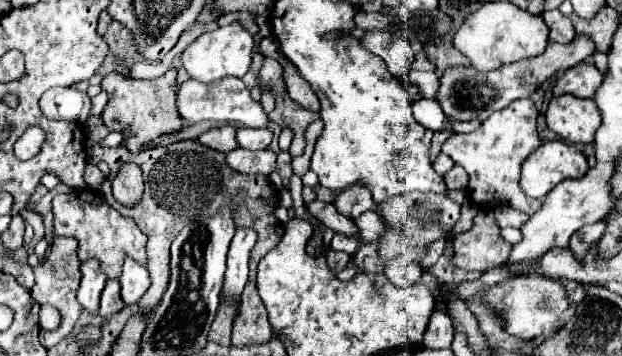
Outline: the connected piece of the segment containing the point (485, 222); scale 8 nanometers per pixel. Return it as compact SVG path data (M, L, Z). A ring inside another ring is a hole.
M480 210L474 216L474 224L468 232L462 232L454 240L454 264L462 270L486 272L504 260L512 252L512 244L500 236L494 210Z

